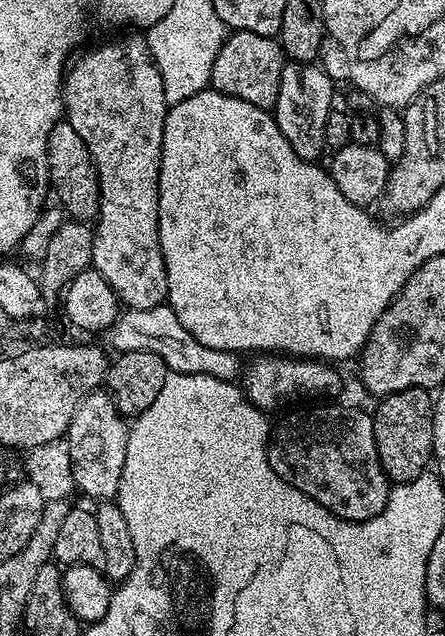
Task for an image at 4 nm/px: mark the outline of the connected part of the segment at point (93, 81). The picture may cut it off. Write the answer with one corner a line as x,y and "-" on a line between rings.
127,36
124,40
111,40
108,44
99,44
96,48
88,50
84,56
76,55
73,63
68,67
63,78
63,110
65,122
81,134
81,142
89,150
89,154
95,163
95,169
99,175
99,215
93,224
95,237
93,238
93,254
91,255
91,267
96,268
113,286
120,305
128,309
149,310
153,306
164,303
167,298
167,275
165,274
165,258
161,254
161,242
159,241
159,163
161,162
161,150
163,149
163,120
167,117
169,101
165,98
161,86
161,74
155,65
155,59
148,52
146,43
135,36

